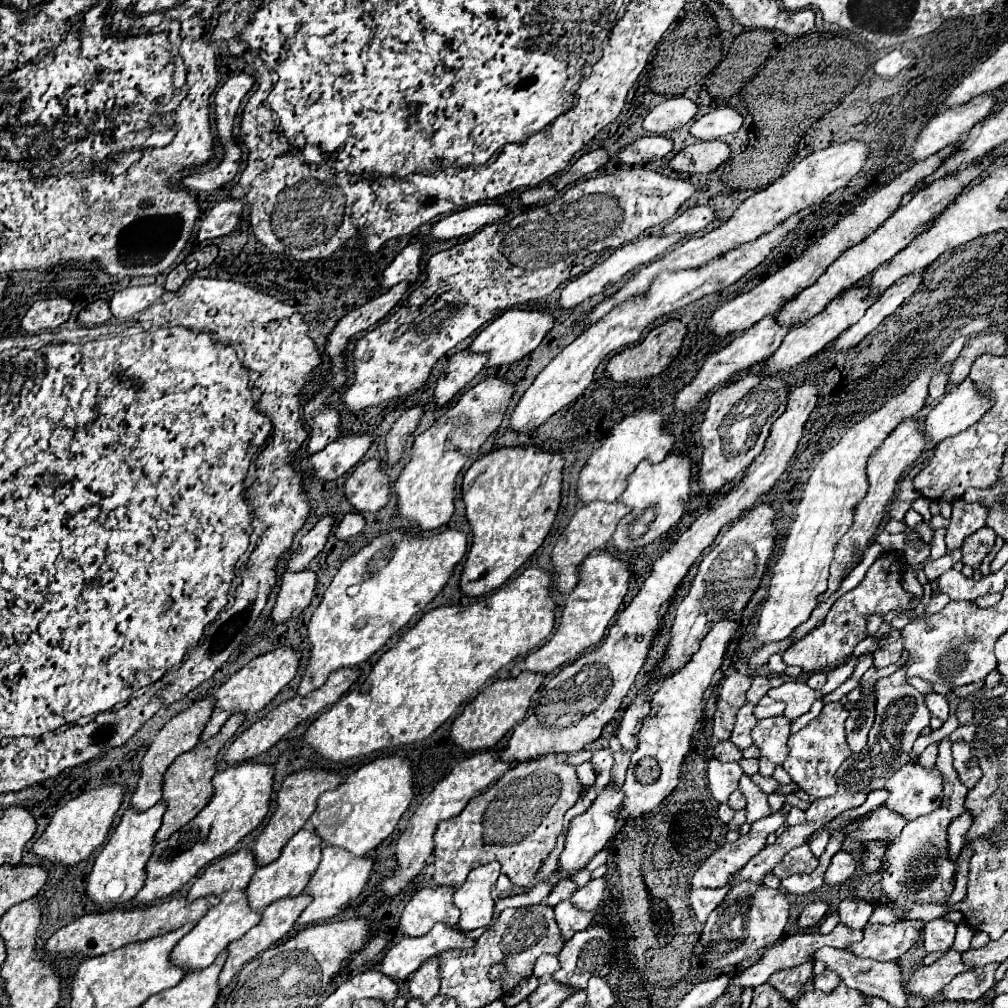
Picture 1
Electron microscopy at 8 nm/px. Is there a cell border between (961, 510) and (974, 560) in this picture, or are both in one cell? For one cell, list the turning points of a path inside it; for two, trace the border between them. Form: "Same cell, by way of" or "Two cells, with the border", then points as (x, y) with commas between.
Two cells, with the border (961, 548), (962, 544), (964, 543), (964, 540), (967, 539), (968, 536), (971, 536), (974, 532), (979, 531), (980, 528), (983, 528), (986, 525)

